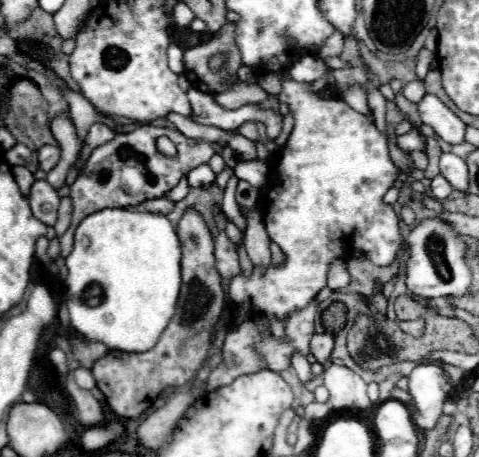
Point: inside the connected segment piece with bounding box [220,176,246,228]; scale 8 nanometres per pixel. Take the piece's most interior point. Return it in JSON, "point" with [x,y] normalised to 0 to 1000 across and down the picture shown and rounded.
{"point":[478,453]}

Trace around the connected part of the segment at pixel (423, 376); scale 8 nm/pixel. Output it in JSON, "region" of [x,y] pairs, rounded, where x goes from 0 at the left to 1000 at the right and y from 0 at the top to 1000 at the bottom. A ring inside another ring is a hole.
{"region":[[[885,792],[860,810],[852,823],[852,858],[860,867],[860,923],[873,941],[894,945],[910,937],[939,853],[944,845],[923,801]]]}

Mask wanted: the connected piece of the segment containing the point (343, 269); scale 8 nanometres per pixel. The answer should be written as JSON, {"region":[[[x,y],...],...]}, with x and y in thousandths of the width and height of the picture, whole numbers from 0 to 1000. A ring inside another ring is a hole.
{"region":[[[693,569],[685,586],[685,630],[689,635],[710,635],[731,621],[731,595],[727,595],[727,573],[722,569]]]}

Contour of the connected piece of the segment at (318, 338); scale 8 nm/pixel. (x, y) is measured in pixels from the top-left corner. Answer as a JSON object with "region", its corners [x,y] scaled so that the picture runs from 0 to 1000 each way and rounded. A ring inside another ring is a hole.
{"region":[[[676,726],[676,731],[656,731],[647,748],[647,770],[660,779],[660,792],[681,796],[689,788],[689,775],[697,766],[697,735]]]}

